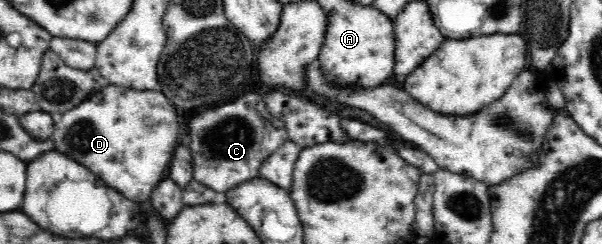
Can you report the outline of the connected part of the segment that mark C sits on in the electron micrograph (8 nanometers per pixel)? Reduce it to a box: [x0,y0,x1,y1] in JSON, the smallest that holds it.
[187,94,290,192]

